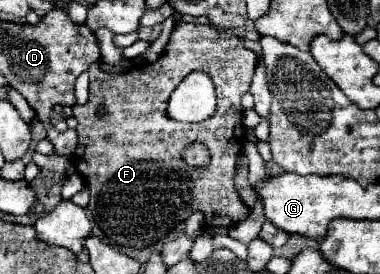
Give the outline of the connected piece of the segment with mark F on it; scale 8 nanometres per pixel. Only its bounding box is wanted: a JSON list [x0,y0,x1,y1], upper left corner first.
[72,21,258,249]

